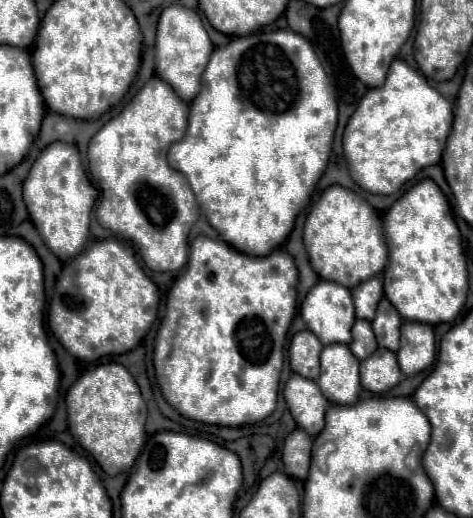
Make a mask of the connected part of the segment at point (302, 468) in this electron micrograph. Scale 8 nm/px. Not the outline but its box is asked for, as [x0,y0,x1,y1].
[282,428,312,480]

